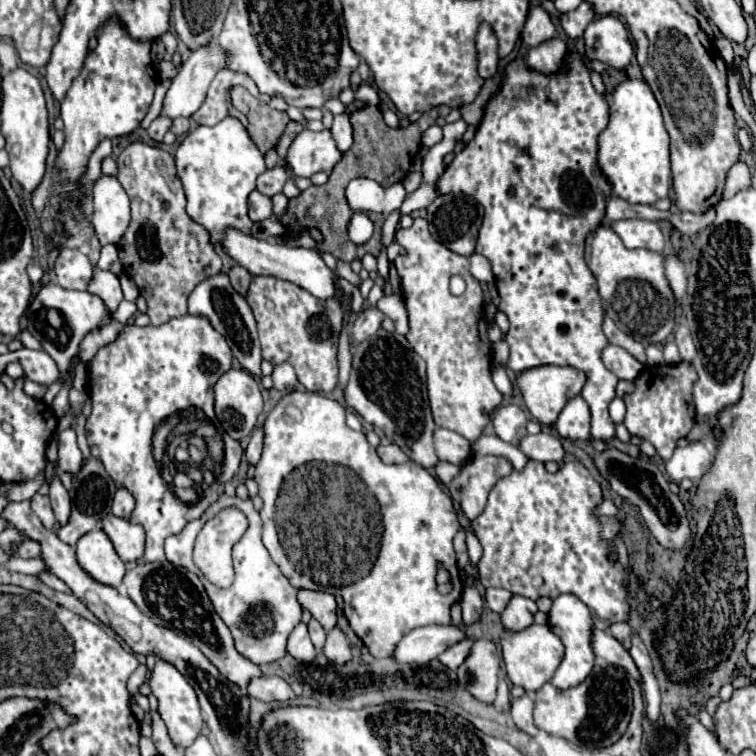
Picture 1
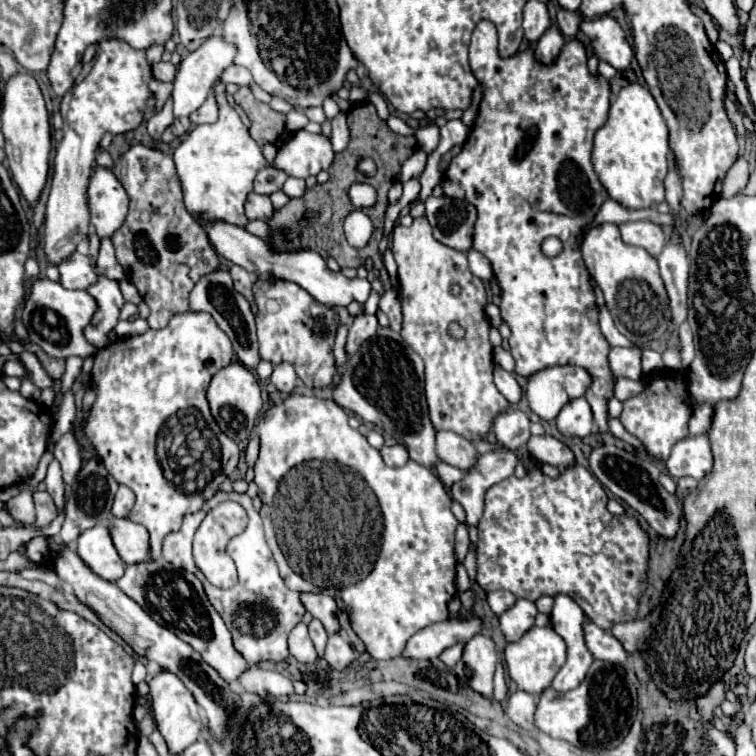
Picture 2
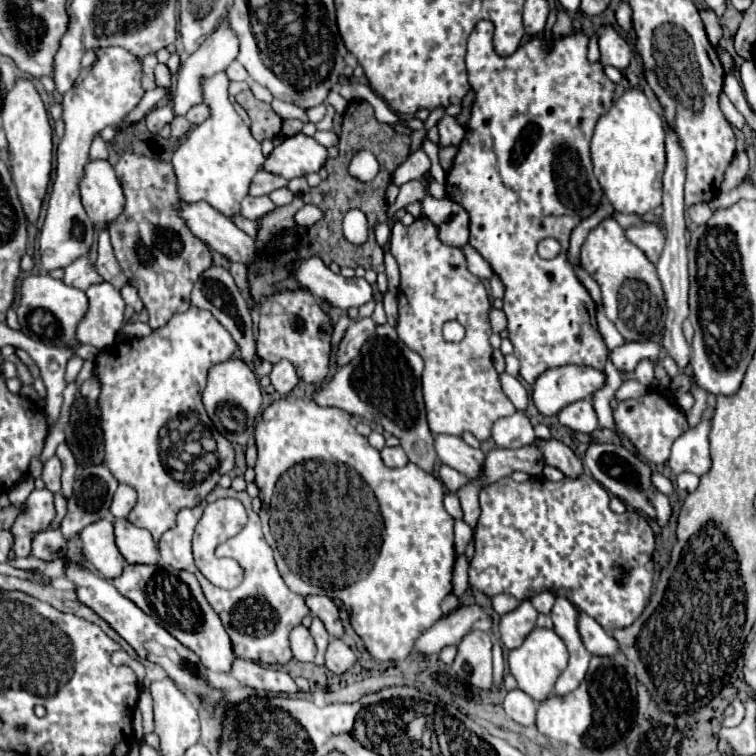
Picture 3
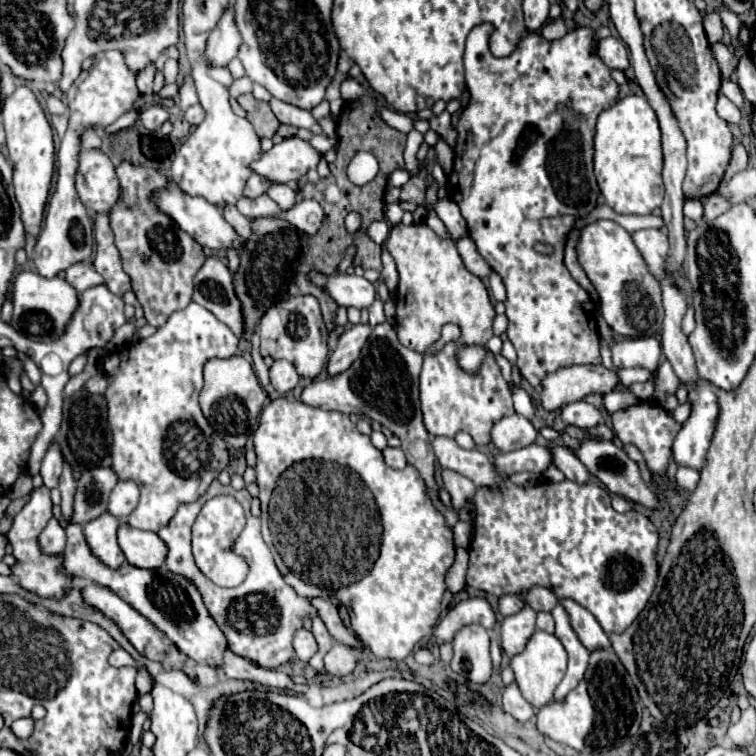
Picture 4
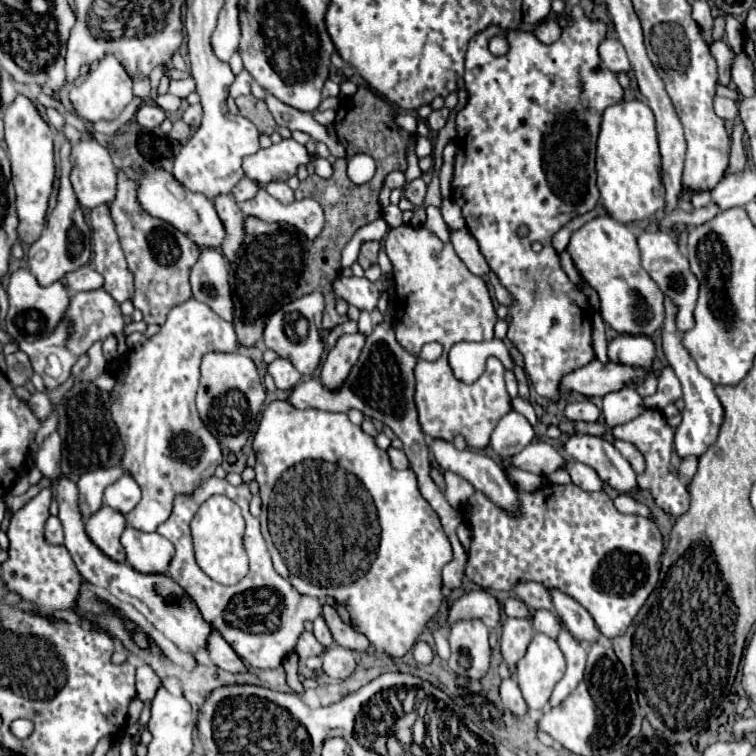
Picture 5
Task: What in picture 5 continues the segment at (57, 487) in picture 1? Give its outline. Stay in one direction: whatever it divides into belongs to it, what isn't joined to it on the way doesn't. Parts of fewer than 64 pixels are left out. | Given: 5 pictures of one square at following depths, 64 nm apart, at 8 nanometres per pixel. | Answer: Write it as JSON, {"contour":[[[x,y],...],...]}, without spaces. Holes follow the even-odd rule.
{"contour":[[[58,432],[44,438],[40,444],[40,450],[36,454],[36,466],[46,478],[58,478],[60,474],[60,462],[62,457],[62,439]]]}

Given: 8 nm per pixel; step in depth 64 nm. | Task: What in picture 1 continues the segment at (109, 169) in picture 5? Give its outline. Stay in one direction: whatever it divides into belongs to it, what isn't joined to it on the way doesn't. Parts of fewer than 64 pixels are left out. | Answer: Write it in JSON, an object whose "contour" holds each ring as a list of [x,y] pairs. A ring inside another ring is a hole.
{"contour":[[[102,174],[92,186],[92,226],[100,244],[116,244],[130,218],[130,200],[114,176]]]}

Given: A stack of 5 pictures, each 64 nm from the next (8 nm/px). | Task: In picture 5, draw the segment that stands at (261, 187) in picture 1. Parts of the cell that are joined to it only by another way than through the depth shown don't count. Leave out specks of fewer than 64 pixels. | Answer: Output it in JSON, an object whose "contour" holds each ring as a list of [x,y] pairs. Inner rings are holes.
{"contour":[[[242,178],[234,190],[232,190],[232,196],[236,202],[244,202],[244,200],[250,200],[256,196],[256,192],[260,190],[260,186],[256,186],[256,182],[248,182],[248,178]]]}

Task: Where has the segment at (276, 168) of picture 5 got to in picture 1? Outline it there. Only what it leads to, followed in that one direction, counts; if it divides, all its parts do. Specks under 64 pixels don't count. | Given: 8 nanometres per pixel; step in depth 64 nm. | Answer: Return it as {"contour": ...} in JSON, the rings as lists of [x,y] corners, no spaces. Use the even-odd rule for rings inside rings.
{"contour":[[[304,128],[288,148],[286,168],[292,170],[296,178],[310,178],[316,172],[332,172],[332,166],[342,158],[336,148],[330,130],[312,132]]]}

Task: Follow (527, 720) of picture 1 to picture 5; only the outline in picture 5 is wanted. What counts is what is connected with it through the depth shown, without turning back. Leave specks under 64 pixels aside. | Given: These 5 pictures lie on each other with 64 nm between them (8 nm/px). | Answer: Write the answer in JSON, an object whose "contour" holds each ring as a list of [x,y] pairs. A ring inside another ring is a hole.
{"contour":[[[506,678],[506,680],[500,682],[500,698],[502,698],[504,706],[506,706],[512,714],[522,716],[522,714],[528,712],[528,706],[526,706],[522,694],[520,694],[520,688],[518,688],[516,680]]]}

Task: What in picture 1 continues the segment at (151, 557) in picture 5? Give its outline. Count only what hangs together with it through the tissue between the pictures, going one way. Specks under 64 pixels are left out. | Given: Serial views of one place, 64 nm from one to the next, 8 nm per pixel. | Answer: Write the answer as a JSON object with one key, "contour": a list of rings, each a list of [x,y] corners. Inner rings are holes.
{"contour":[[[108,514],[108,518],[104,518],[102,522],[102,528],[106,534],[110,534],[114,550],[124,562],[138,562],[142,558],[146,534],[140,524],[132,524],[126,518]]]}

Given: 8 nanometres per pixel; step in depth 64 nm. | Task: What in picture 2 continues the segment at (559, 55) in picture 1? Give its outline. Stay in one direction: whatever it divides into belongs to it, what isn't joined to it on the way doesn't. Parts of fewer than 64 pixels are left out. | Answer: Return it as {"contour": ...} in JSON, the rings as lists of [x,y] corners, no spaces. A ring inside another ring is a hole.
{"contour":[[[552,23],[550,30],[547,30],[544,36],[536,42],[536,58],[538,58],[540,62],[544,62],[544,64],[554,62],[554,58],[558,56],[562,44],[564,44],[564,38]]]}

